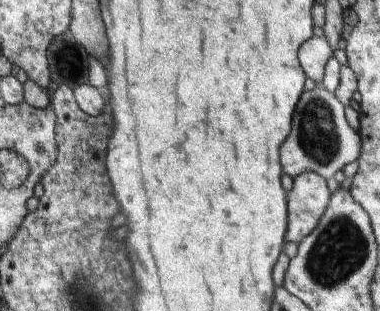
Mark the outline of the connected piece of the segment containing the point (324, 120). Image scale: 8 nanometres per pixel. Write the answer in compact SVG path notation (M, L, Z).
M317 85L301 95L293 115L293 129L287 141L281 145L281 167L289 177L297 177L303 172L315 172L323 179L331 179L343 167L361 155L361 136L355 133L346 118L344 105L327 91Z

